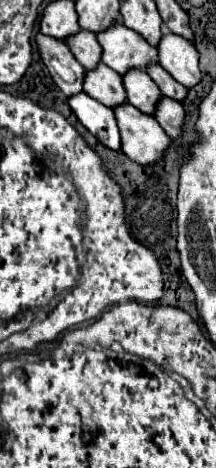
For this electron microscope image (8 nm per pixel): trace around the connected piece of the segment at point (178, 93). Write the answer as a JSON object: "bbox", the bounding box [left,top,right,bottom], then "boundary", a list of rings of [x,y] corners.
{"bbox":[147,65,187,103],"boundary":[[[153,65],[151,69],[147,69],[147,75],[157,83],[157,87],[161,89],[161,93],[163,93],[165,97],[171,97],[171,99],[175,99],[175,101],[179,101],[179,103],[185,101],[187,89],[185,89],[183,85],[179,85],[161,65]]]}

